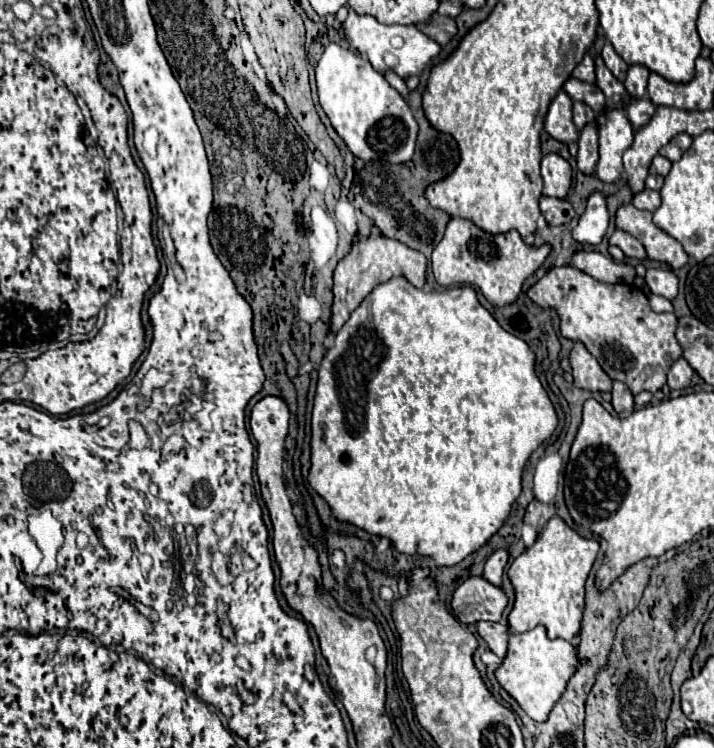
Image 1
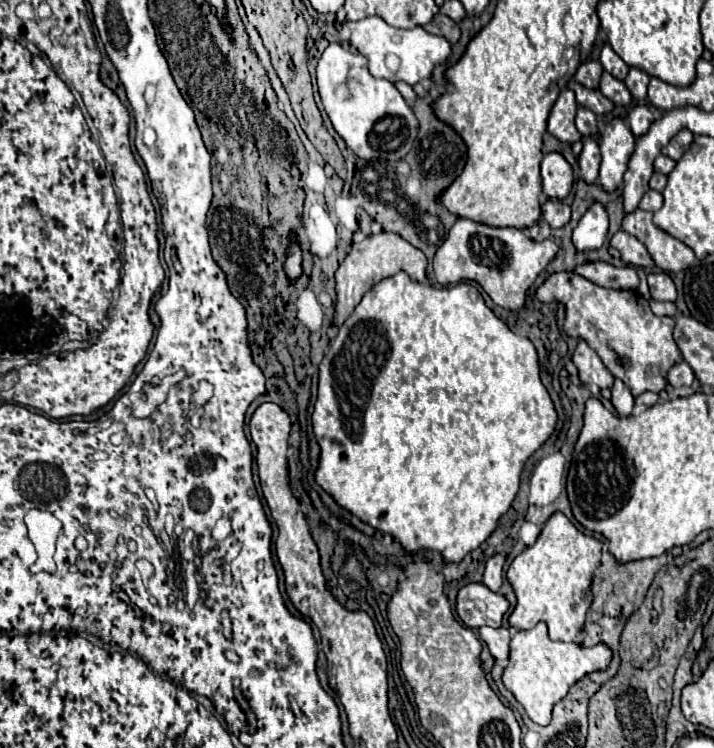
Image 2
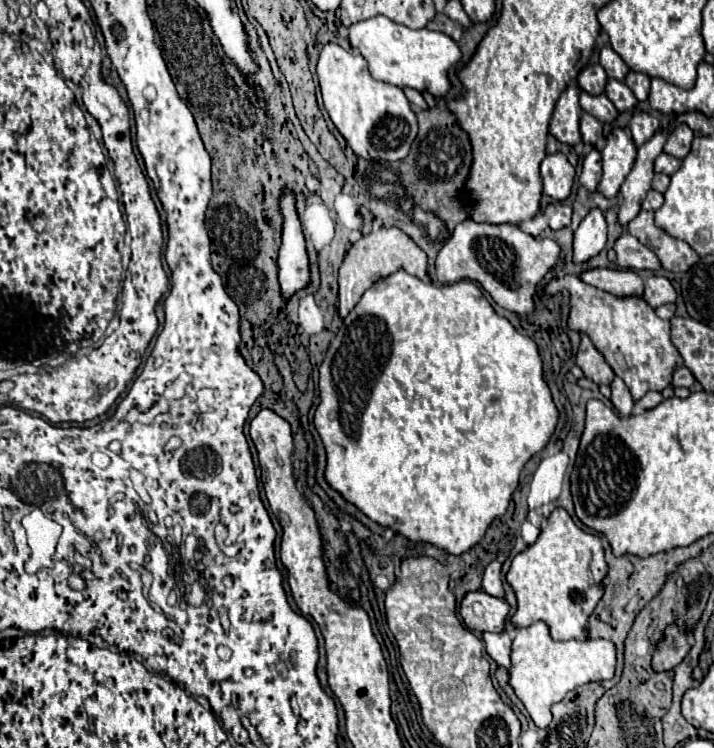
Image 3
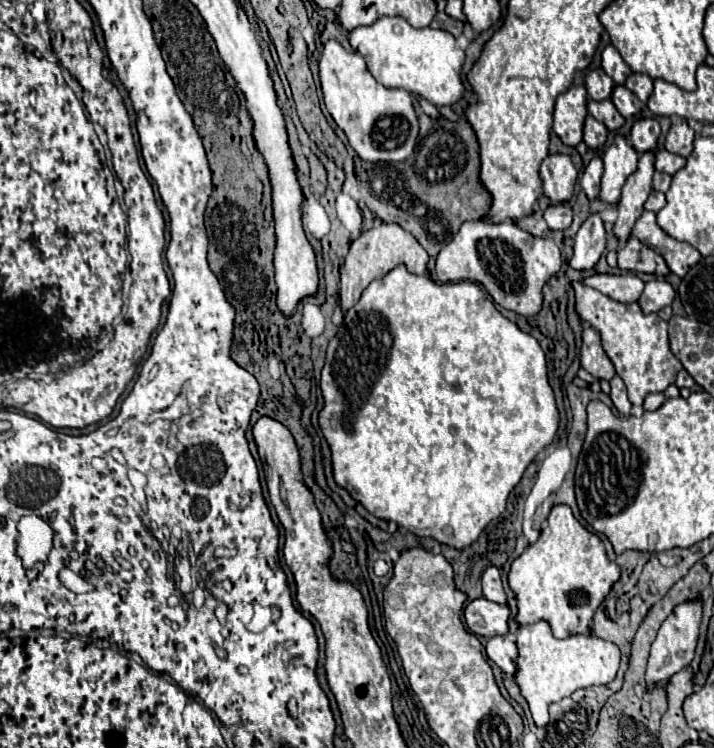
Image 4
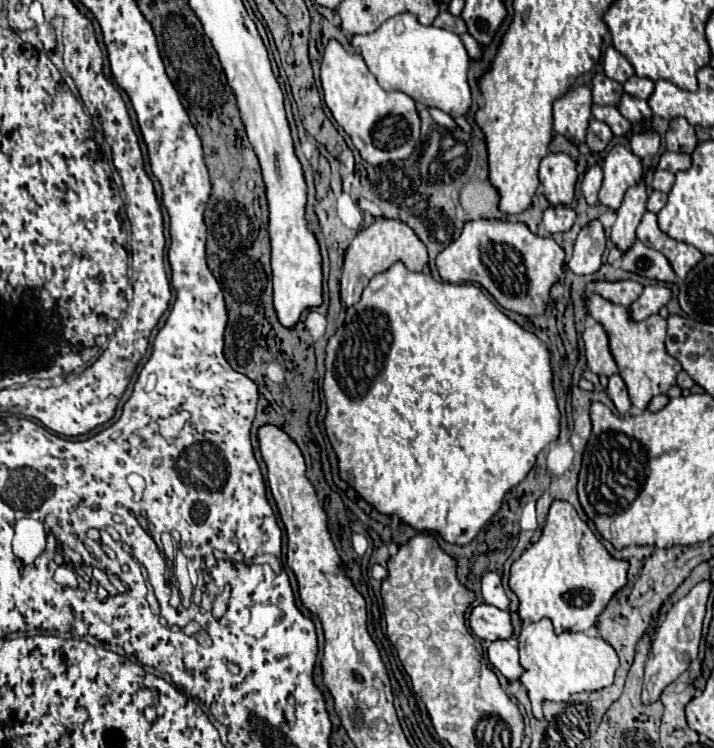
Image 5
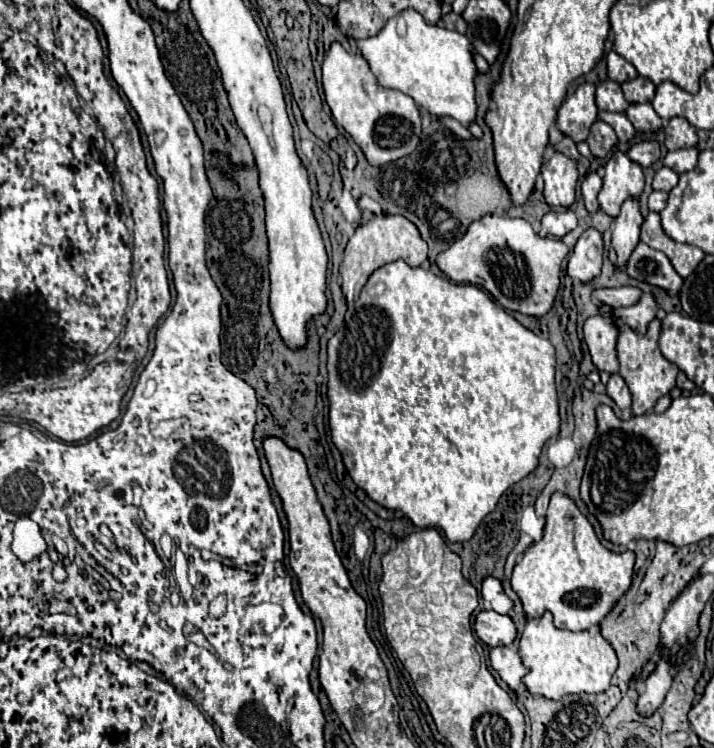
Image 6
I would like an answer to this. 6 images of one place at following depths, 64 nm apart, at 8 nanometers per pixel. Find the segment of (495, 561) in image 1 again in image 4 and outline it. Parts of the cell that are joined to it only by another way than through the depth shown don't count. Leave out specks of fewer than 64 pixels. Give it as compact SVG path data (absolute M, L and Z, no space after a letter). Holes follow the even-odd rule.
M490 566L482 574L482 590L484 590L486 600L492 600L496 604L506 604L506 594L502 590L502 580L500 580L500 570L496 566Z

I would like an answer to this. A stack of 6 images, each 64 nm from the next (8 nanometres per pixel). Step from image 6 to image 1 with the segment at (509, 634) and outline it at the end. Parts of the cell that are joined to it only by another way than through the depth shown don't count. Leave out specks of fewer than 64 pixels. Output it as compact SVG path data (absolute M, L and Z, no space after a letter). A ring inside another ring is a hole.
M468 578L454 592L450 606L462 624L476 624L480 620L498 622L506 604L508 598L500 588L484 578Z

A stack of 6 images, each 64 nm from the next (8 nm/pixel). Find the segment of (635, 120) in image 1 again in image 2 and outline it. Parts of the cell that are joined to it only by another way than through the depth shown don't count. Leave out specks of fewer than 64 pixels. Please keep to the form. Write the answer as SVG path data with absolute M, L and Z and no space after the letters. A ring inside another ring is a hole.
M634 106L634 110L630 110L626 120L628 120L632 134L636 138L640 138L640 136L644 136L644 132L648 132L650 124L654 122L654 112L648 106Z

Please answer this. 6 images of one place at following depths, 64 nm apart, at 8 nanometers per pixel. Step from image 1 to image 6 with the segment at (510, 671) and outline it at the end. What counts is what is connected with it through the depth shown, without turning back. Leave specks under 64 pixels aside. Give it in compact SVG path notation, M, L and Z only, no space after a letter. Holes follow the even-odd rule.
M544 612L540 618L530 618L520 638L520 658L530 670L524 676L524 684L530 694L540 694L550 700L560 700L566 694L598 694L610 686L610 680L618 668L618 658L608 640L600 632L572 632L560 630L552 624L552 614Z

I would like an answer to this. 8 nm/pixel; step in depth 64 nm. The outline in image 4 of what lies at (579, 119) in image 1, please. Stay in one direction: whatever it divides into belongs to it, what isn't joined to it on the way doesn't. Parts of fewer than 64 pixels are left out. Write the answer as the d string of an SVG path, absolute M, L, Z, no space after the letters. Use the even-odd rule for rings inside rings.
M588 116L586 124L584 124L584 142L586 142L586 146L592 148L592 150L598 150L600 146L604 146L606 136L608 136L608 128L604 124L600 124L596 118Z

